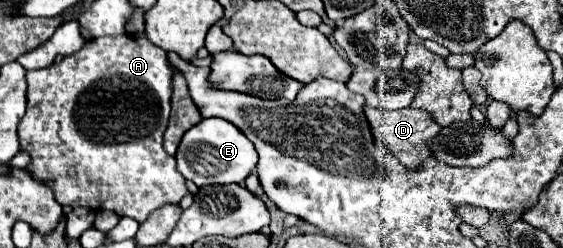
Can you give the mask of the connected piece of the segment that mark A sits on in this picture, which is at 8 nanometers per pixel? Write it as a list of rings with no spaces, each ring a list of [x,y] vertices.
[[[144,34],[138,36],[106,36],[106,38],[94,38],[92,42],[86,42],[86,46],[82,46],[80,52],[70,54],[66,58],[62,58],[62,62],[54,62],[48,68],[42,70],[30,70],[26,72],[26,98],[28,98],[28,106],[26,106],[26,114],[22,118],[22,122],[18,124],[18,140],[20,140],[20,150],[30,154],[30,164],[26,166],[26,172],[40,182],[46,182],[52,190],[54,190],[54,200],[60,206],[70,206],[70,208],[90,208],[94,212],[100,210],[112,210],[118,216],[128,216],[134,218],[136,222],[144,222],[148,218],[150,212],[162,208],[164,204],[178,204],[186,194],[186,180],[182,178],[182,174],[176,170],[176,160],[174,156],[166,154],[166,150],[162,148],[162,134],[168,126],[168,116],[170,116],[170,90],[172,90],[172,66],[168,64],[166,52],[158,46],[154,46]]]

